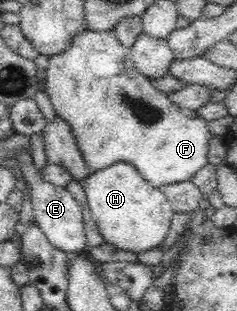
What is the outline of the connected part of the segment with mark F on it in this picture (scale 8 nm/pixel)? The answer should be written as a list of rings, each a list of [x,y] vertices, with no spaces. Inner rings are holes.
[[[114,26],[104,31],[84,28],[76,32],[64,51],[50,56],[49,65],[43,71],[42,90],[50,96],[55,114],[72,127],[82,156],[92,166],[92,171],[126,161],[134,164],[154,187],[192,179],[208,161],[208,147],[213,138],[208,126],[210,120],[200,117],[194,110],[176,105],[168,94],[158,92],[151,79],[138,71],[130,48],[120,43],[114,29]]]

